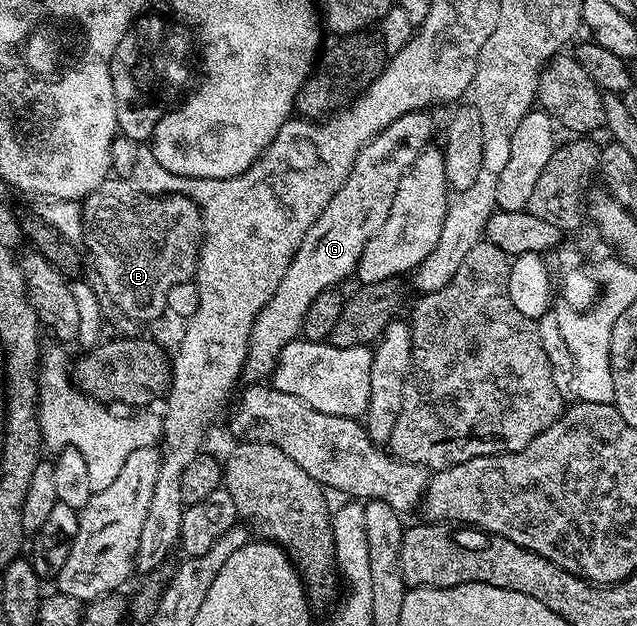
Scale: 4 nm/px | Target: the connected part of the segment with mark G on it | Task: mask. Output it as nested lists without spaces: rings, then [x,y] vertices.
[[[426,110],[410,111],[405,117],[397,117],[393,125],[373,137],[361,149],[345,185],[333,193],[333,201],[325,205],[321,217],[305,233],[297,253],[286,267],[285,276],[278,283],[273,297],[262,307],[251,330],[250,345],[244,378],[267,378],[274,372],[275,363],[285,344],[298,338],[303,329],[305,313],[313,298],[328,291],[358,270],[361,253],[365,245],[385,225],[393,197],[401,185],[408,169],[415,165],[420,153],[432,142],[435,127]]]

